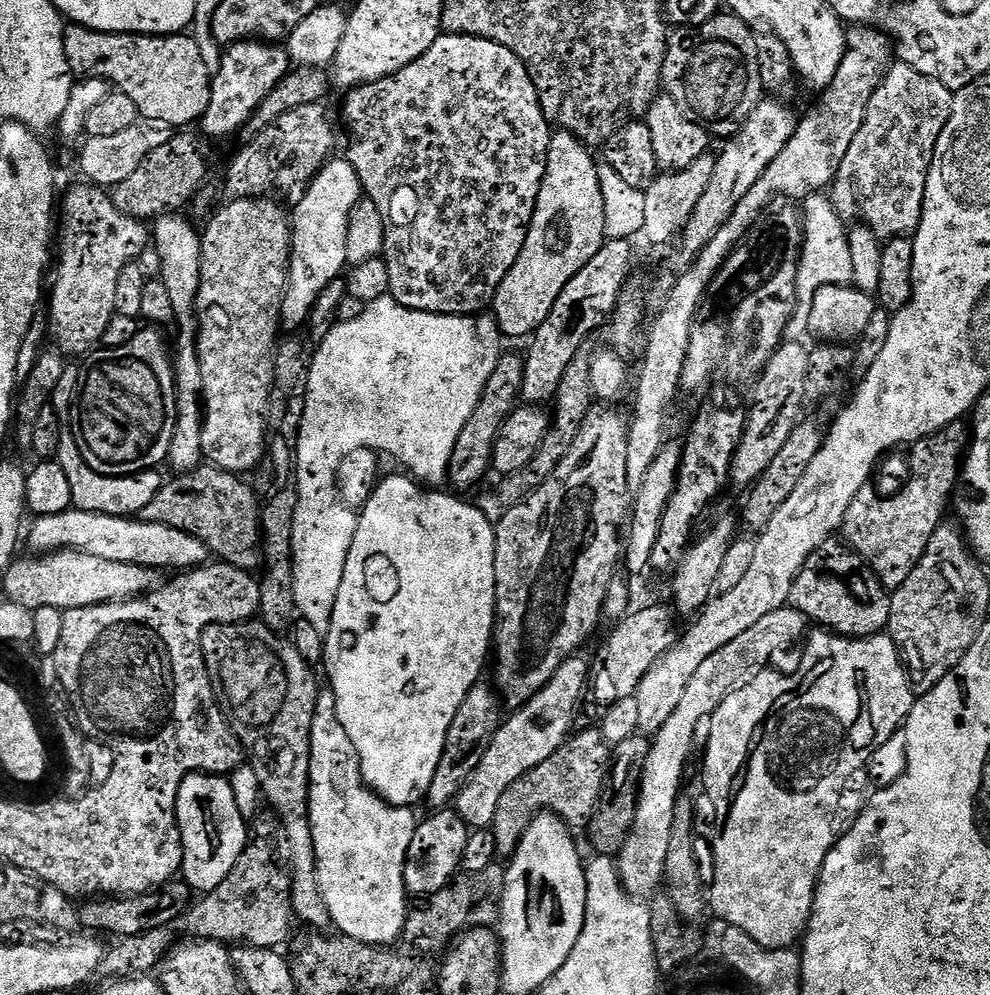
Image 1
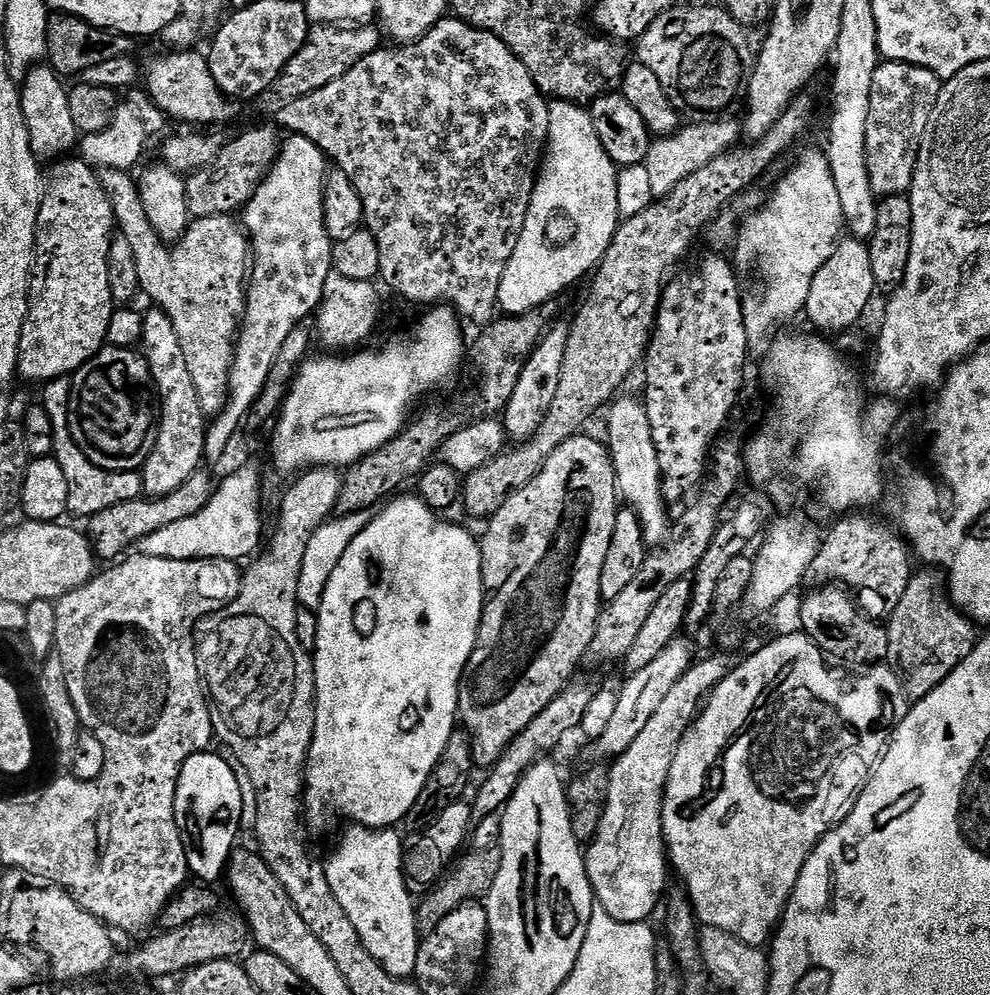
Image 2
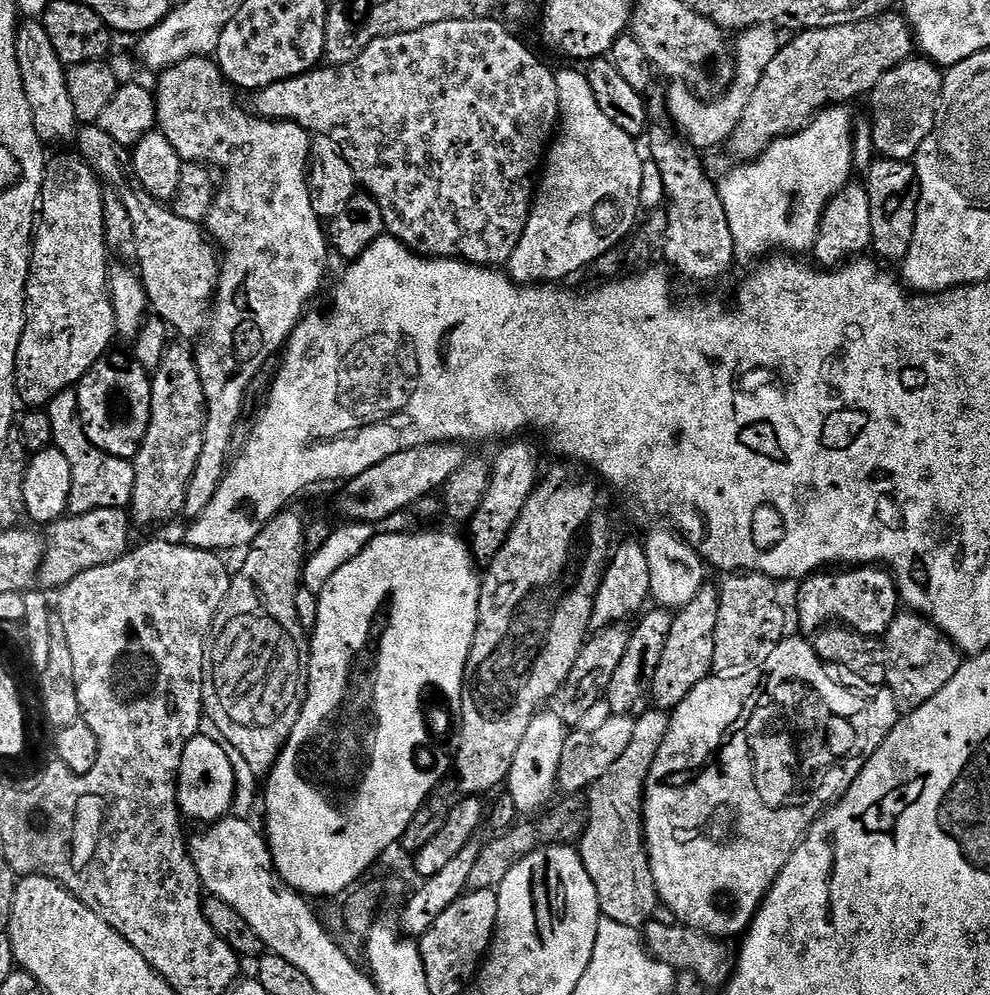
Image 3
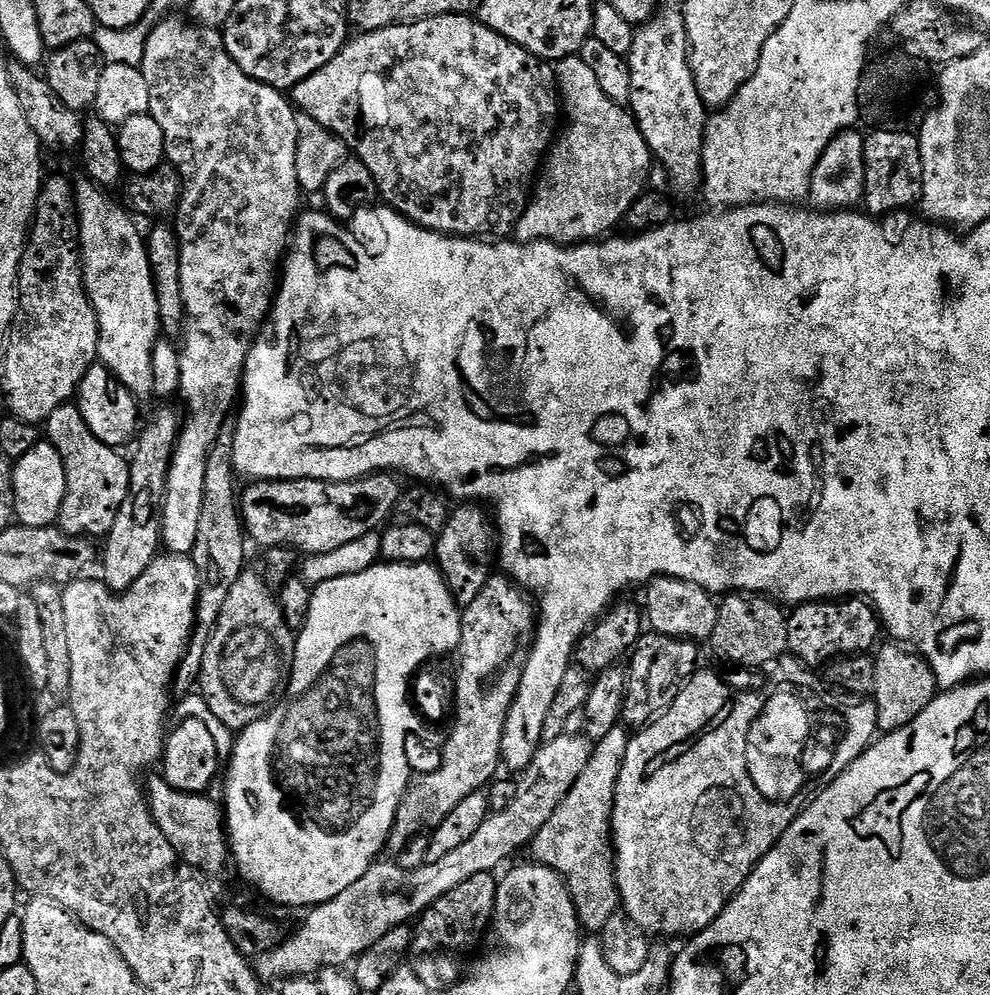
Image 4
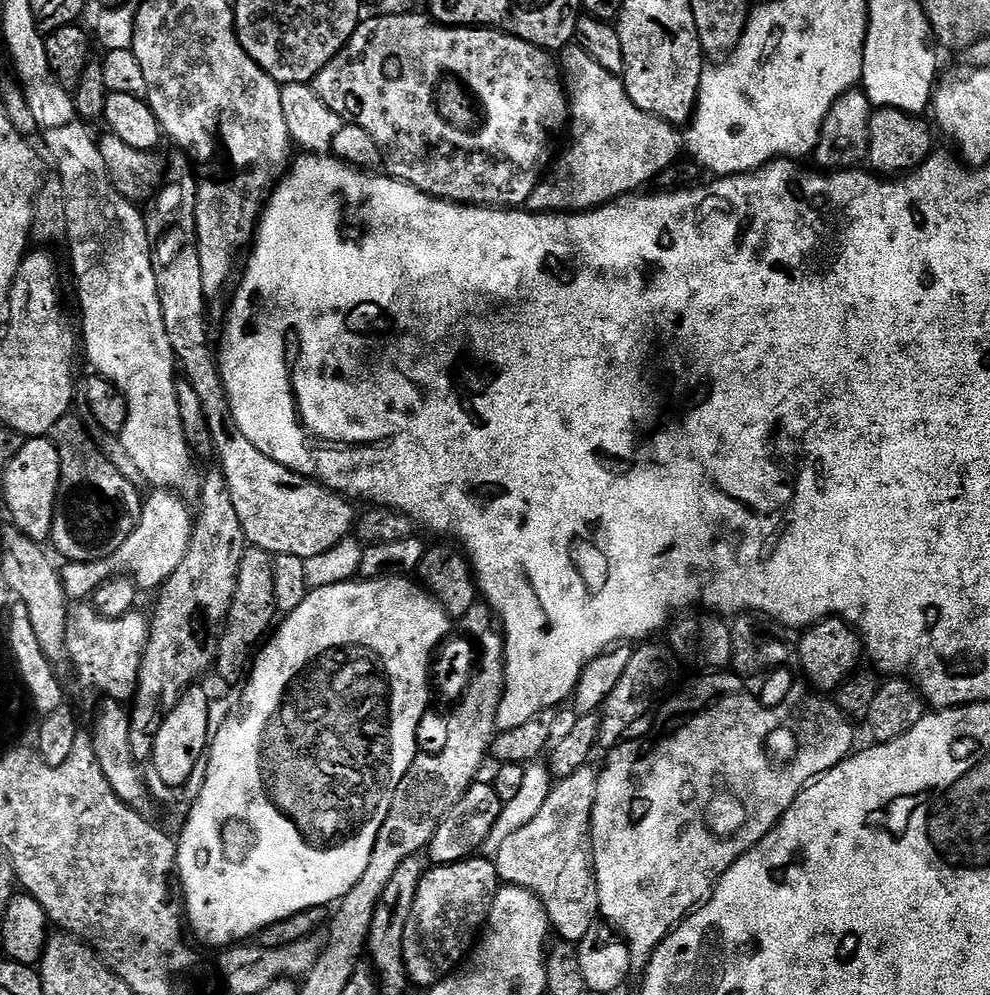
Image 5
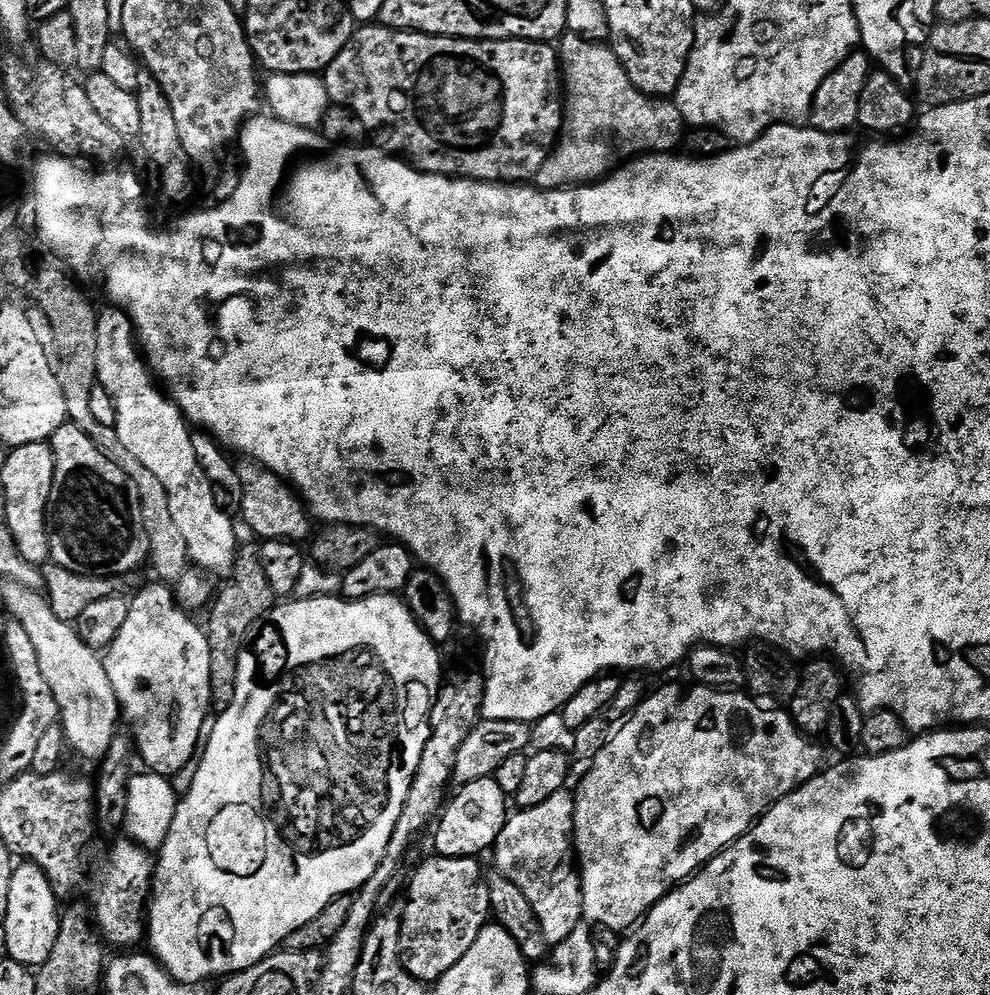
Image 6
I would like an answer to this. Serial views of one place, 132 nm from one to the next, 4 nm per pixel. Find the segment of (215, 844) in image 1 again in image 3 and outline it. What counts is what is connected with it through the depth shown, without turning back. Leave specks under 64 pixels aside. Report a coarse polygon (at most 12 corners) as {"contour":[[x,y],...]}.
{"contour":[[219,739],[182,750],[176,803],[200,826],[233,811],[236,768]]}

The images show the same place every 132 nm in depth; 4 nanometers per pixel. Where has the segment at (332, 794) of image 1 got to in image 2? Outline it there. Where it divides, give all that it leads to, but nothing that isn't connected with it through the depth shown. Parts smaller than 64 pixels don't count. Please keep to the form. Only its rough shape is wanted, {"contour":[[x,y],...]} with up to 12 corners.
{"contour":[[348,826],[324,869],[366,950],[415,977],[402,836]]}

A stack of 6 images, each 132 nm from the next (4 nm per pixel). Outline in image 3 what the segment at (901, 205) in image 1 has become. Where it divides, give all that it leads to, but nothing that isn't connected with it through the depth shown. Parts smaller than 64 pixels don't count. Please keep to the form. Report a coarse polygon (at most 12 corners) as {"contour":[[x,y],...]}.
{"contour":[[927,58],[902,62],[870,93],[872,147],[911,161],[943,85]]}

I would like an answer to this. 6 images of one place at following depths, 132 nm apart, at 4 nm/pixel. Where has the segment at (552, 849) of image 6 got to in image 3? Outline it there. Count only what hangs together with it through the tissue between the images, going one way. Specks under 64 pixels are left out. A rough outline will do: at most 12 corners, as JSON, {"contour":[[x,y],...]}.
{"contour":[[641,711],[587,789],[578,851],[601,913],[657,915],[644,782],[670,723]]}

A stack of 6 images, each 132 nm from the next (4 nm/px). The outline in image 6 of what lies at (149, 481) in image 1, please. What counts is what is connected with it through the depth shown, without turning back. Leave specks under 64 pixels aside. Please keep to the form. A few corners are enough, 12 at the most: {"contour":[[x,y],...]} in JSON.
{"contour":[[72,423],[52,435],[51,563],[145,567],[136,489]]}

